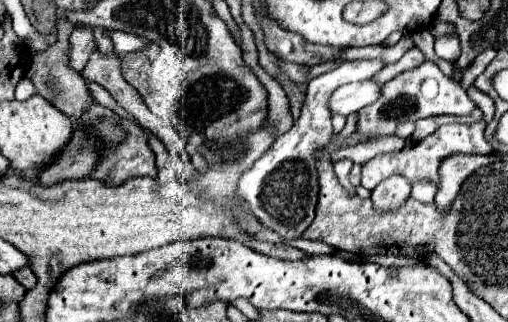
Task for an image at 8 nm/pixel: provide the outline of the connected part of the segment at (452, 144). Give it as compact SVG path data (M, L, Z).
M484 118L474 124L446 124L446 126L440 126L428 138L416 142L412 148L402 148L400 152L390 152L390 154L378 154L362 166L362 186L368 190L374 190L384 178L392 174L400 174L410 184L418 180L428 180L438 188L440 186L438 168L444 158L452 154L490 154L492 152L492 146L484 140L484 128L486 128Z

